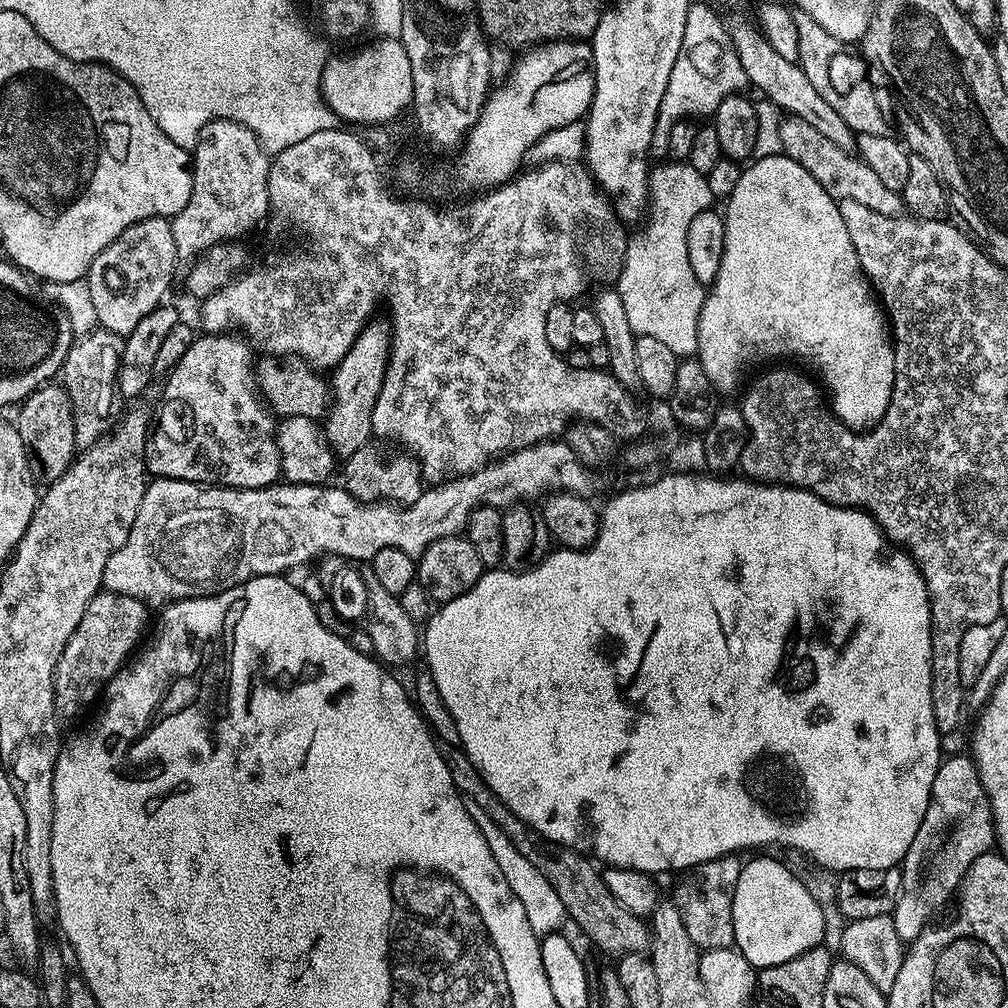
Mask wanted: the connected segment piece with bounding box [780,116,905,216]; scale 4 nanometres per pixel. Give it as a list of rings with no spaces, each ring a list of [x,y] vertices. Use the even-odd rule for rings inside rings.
[[[788,116],[781,119],[780,129],[783,155],[798,162],[798,166],[802,166],[802,170],[806,170],[810,178],[814,178],[814,182],[818,182],[818,186],[822,186],[822,190],[826,190],[826,194],[830,194],[833,200],[862,202],[862,206],[870,206],[870,210],[878,210],[878,214],[887,216],[898,216],[905,211],[901,193],[889,190],[875,176],[874,170],[866,166],[866,162],[862,162],[852,152],[838,150],[838,146],[834,146],[834,142],[830,142],[830,138],[825,138],[819,130],[814,130],[810,122],[802,122],[802,118],[797,116]]]

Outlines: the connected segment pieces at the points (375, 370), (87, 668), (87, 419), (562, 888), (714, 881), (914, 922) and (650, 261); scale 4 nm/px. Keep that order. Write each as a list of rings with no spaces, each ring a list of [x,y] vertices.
[[[369,319],[358,334],[354,346],[335,365],[330,376],[330,392],[334,397],[322,427],[339,457],[354,454],[363,444],[373,439],[372,415],[376,399],[380,396],[384,375],[388,369],[388,353],[392,351],[392,326],[387,319]]]
[[[107,590],[97,592],[90,606],[86,606],[82,622],[78,622],[74,634],[70,634],[70,642],[66,642],[56,663],[54,702],[61,717],[76,716],[83,708],[90,707],[92,703],[95,705],[101,699],[104,687],[137,651],[145,635],[147,610],[149,611],[143,600],[135,600]]]
[[[97,326],[84,336],[76,336],[66,354],[59,375],[64,376],[62,386],[70,394],[70,402],[74,406],[74,434],[77,449],[89,448],[95,440],[109,431],[108,415],[112,412],[112,403],[118,400],[116,387],[116,371],[120,368],[118,350],[123,347],[123,336]]]
[[[449,747],[443,756],[450,778],[453,779],[455,788],[464,797],[473,799],[474,804],[482,807],[486,811],[486,816],[493,819],[502,834],[514,842],[514,850],[554,886],[554,891],[558,893],[558,898],[562,898],[562,906],[567,919],[572,920],[592,939],[592,944],[600,952],[605,952],[611,958],[619,958],[626,954],[635,952],[647,953],[650,948],[650,928],[641,917],[630,914],[626,906],[618,906],[614,902],[614,894],[606,890],[606,884],[598,867],[585,853],[576,852],[572,848],[567,848],[561,844],[552,844],[542,834],[538,834],[533,828],[520,820],[513,811],[505,806],[497,795],[485,784],[485,780],[477,772],[477,768],[470,762],[465,753],[457,747]]]
[[[732,854],[719,856],[710,862],[693,863],[670,893],[678,914],[682,914],[682,926],[686,926],[686,934],[690,934],[690,942],[694,942],[697,949],[718,950],[735,945],[734,886],[738,886],[740,866],[741,861]]]
[[[961,754],[941,759],[938,774],[934,774],[934,786],[930,800],[926,806],[926,816],[918,826],[918,834],[914,834],[914,842],[910,842],[910,850],[903,858],[900,874],[902,886],[900,897],[891,913],[894,930],[898,930],[898,938],[903,941],[915,942],[920,932],[929,927],[932,915],[939,908],[948,904],[948,899],[957,895],[960,883],[964,881],[966,870],[982,854],[993,851],[996,844],[996,819],[992,816],[992,806],[988,795],[980,781],[980,771],[976,768],[975,759],[971,755]]]
[[[669,159],[667,163],[657,168],[655,165],[649,171],[648,226],[636,242],[629,243],[614,287],[622,298],[632,332],[664,343],[678,358],[692,358],[698,350],[698,318],[702,314],[706,288],[694,278],[690,257],[686,254],[686,230],[690,230],[690,222],[698,214],[713,207],[714,197],[705,173],[682,160]]]

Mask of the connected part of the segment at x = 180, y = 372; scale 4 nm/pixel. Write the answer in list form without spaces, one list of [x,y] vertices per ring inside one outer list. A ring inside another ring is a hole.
[[[228,332],[200,334],[197,335],[196,340],[190,346],[190,350],[186,350],[186,354],[182,354],[182,358],[176,363],[176,367],[171,370],[166,378],[168,379],[168,385],[164,388],[164,396],[168,401],[161,406],[160,413],[154,416],[154,431],[151,433],[150,447],[146,452],[146,468],[153,477],[163,478],[165,480],[185,480],[191,484],[219,486],[221,488],[269,488],[271,484],[275,484],[281,479],[278,424],[274,419],[273,413],[266,407],[261,393],[258,391],[258,372],[257,369],[256,372],[252,369],[251,346],[253,347],[240,334],[229,334]]]

